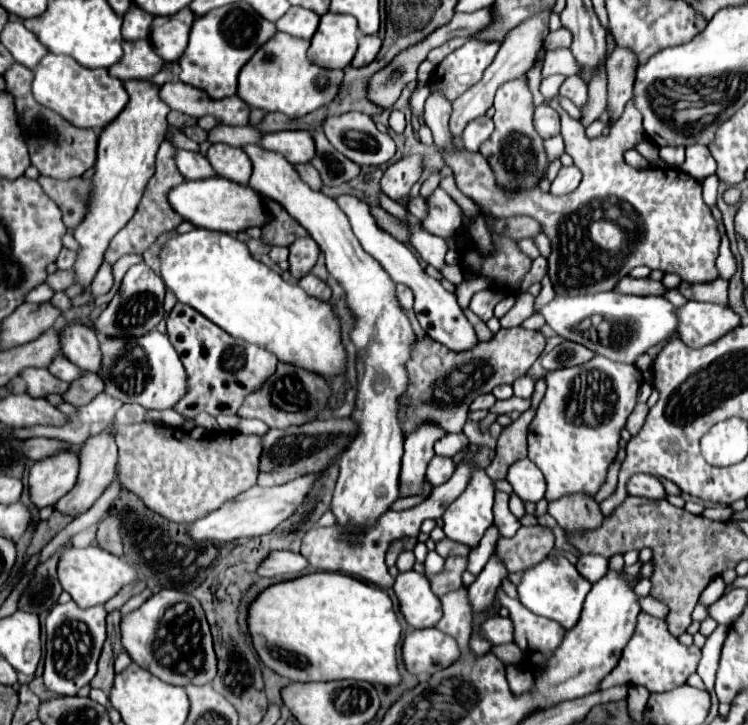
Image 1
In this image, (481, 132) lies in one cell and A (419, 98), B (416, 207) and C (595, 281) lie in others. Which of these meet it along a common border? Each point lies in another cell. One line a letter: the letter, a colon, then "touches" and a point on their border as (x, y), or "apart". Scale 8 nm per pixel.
A: apart
B: apart
C: touches (470, 151)

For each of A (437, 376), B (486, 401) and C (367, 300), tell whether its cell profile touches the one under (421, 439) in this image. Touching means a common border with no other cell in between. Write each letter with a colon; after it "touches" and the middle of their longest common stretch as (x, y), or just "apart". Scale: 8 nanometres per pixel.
A: touches (433, 421)
B: apart
C: touches (400, 466)

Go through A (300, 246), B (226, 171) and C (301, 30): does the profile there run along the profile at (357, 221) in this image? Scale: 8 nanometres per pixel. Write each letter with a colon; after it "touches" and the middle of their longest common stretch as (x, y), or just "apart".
A: apart
B: apart
C: apart

